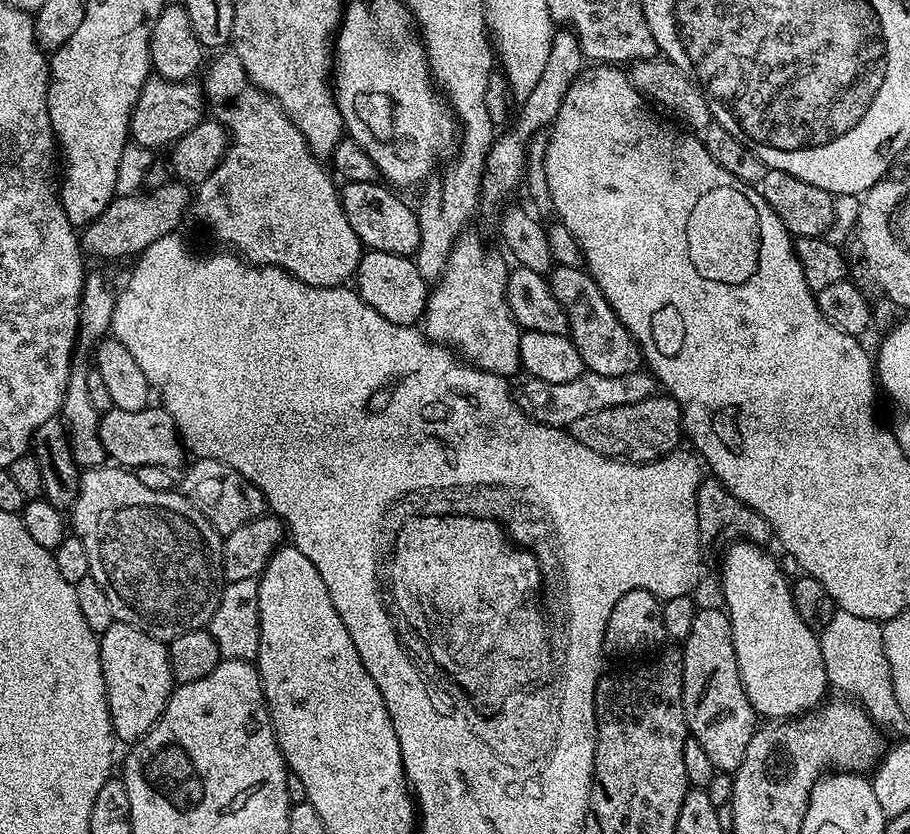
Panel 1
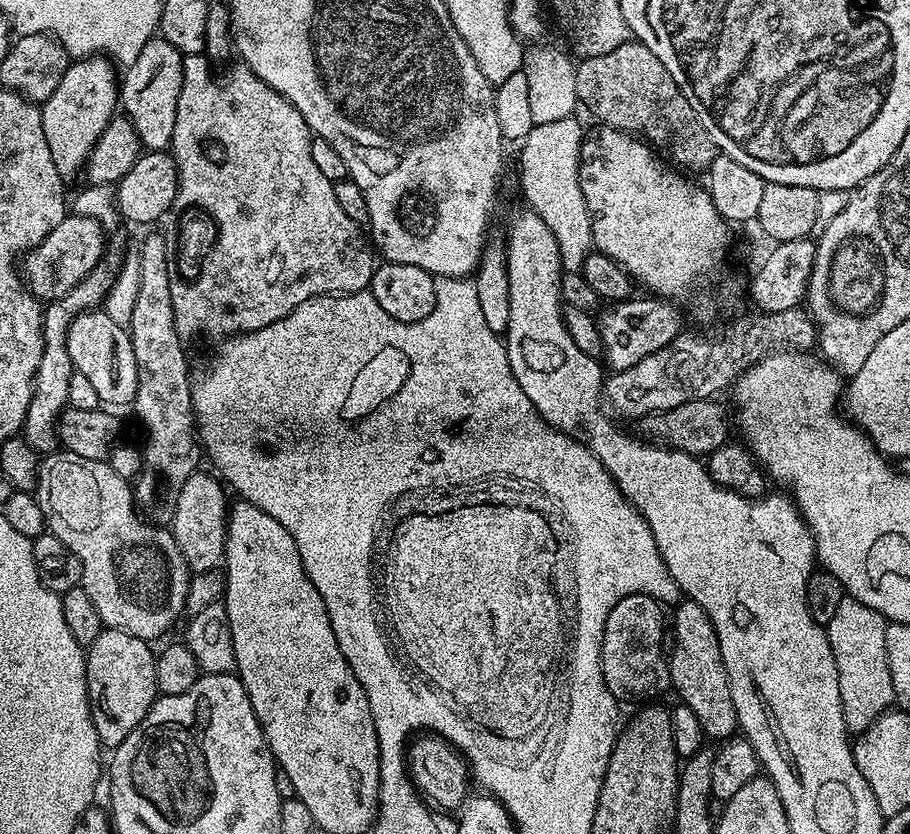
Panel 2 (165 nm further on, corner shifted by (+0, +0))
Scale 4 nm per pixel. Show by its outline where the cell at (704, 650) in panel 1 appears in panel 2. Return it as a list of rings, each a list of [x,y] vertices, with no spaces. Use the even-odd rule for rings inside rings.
[[[687,598],[675,605],[670,616],[670,659],[668,675],[671,687],[676,688],[679,699],[690,710],[698,722],[702,722],[705,737],[723,742],[737,731],[734,698],[730,698],[730,682],[726,674],[726,666],[722,662],[722,650],[718,646],[718,634],[702,606]],[[673,640],[673,644],[672,644]],[[733,731],[733,732],[732,732]]]

